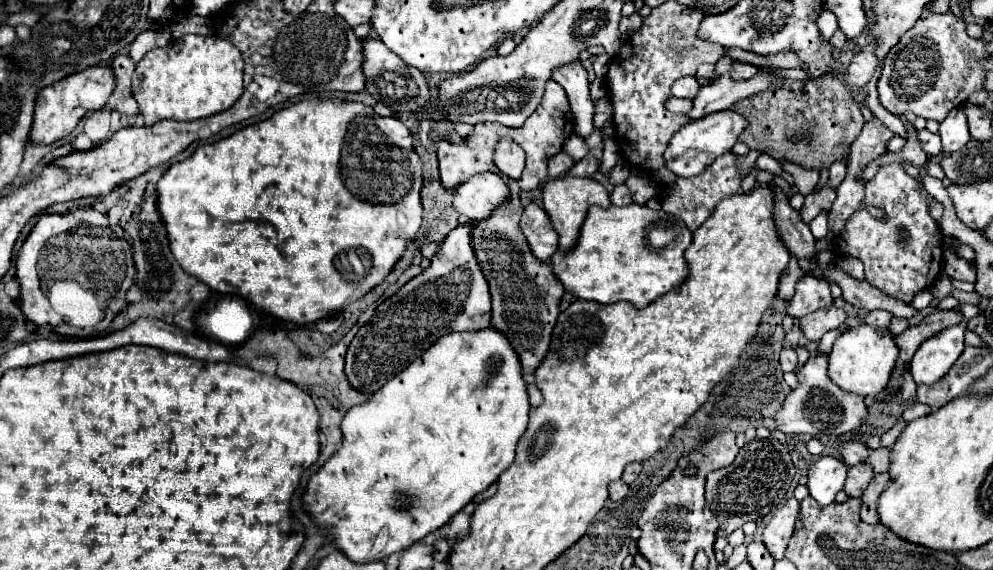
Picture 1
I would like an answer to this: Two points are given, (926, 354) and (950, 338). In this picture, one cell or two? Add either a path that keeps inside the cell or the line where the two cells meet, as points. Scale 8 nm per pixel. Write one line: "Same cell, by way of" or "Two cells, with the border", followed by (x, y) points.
Same cell, by way of (926, 353)

